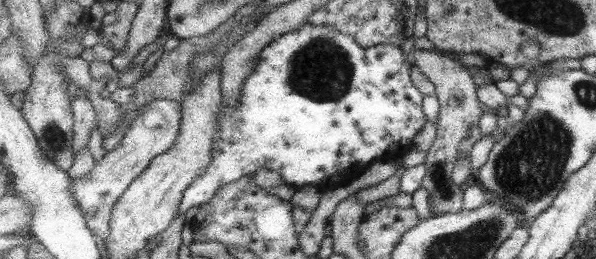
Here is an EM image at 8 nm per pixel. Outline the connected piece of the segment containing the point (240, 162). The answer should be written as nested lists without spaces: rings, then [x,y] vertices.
[[[311,22],[302,25],[296,31],[275,38],[270,43],[270,46],[264,49],[256,71],[253,72],[251,78],[248,78],[241,100],[239,100],[239,106],[237,108],[231,108],[231,106],[223,108],[221,130],[219,137],[215,141],[216,157],[214,157],[212,165],[206,169],[206,173],[202,173],[200,178],[196,179],[196,182],[192,183],[192,186],[188,188],[182,205],[183,212],[186,213],[195,206],[200,207],[202,204],[209,204],[219,194],[219,190],[224,184],[238,182],[244,176],[250,176],[250,174],[256,175],[260,168],[270,168],[274,172],[280,172],[286,182],[299,187],[318,185],[322,184],[322,182],[330,182],[330,180],[342,180],[345,183],[348,181],[347,176],[352,176],[354,172],[360,172],[360,170],[366,170],[376,161],[400,158],[409,152],[413,152],[416,138],[421,135],[429,122],[428,116],[424,112],[425,95],[418,86],[415,86],[415,82],[412,79],[412,70],[415,65],[408,62],[408,57],[402,51],[402,46],[379,44],[370,48],[362,47],[354,35],[342,33],[334,26],[314,25]]]

